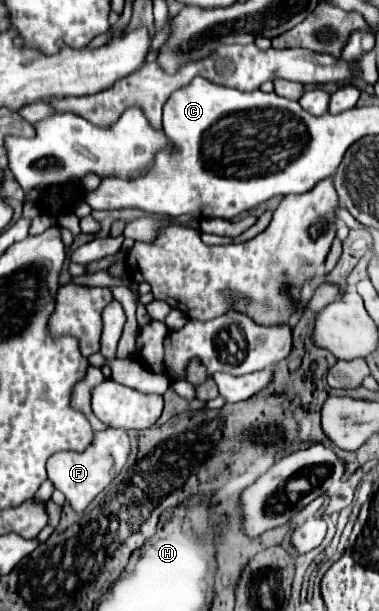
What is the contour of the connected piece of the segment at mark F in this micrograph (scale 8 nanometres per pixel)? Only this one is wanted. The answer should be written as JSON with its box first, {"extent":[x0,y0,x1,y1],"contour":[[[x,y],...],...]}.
{"extent":[47,429,129,511],"contour":[[[103,429],[95,431],[95,437],[91,445],[83,453],[53,453],[47,461],[47,475],[55,489],[59,489],[65,499],[71,503],[75,511],[83,511],[95,495],[99,495],[123,469],[125,461],[129,457],[129,437],[123,429]]]}

